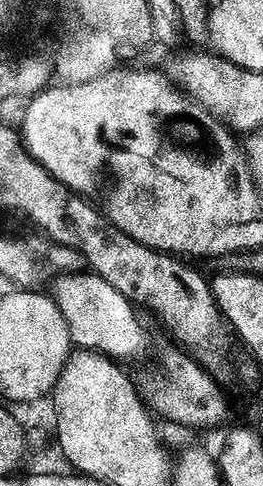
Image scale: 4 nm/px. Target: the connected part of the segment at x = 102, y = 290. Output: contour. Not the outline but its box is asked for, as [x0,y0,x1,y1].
[51,273,149,361]

